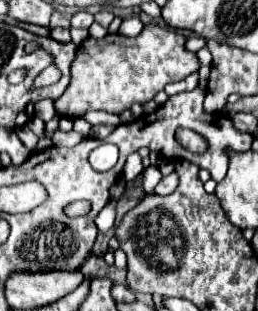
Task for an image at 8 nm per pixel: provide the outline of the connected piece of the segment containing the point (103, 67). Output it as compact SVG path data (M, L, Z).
M154 23L144 25L142 33L136 37L110 33L102 39L88 37L80 43L72 61L70 85L64 95L54 101L54 107L56 113L70 119L84 117L88 111L108 111L120 115L130 109L132 103L144 105L158 91L162 91L164 85L180 81L198 69L200 63L196 53L186 49L186 37Z

